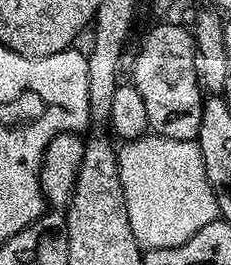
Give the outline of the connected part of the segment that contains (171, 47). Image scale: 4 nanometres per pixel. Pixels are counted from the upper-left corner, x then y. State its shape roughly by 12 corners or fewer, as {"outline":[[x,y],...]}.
{"outline":[[159,23],[133,82],[149,128],[198,136],[205,92],[193,35]]}

